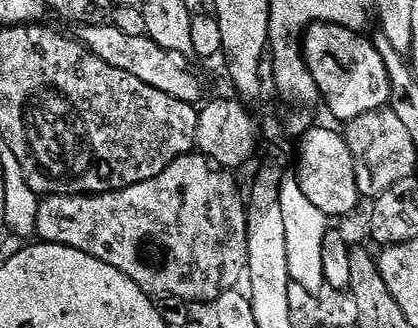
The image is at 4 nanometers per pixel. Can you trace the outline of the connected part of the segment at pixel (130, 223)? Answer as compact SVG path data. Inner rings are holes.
M198 152L183 154L173 160L156 178L147 182L133 184L124 190L111 190L106 194L49 194L40 201L37 208L37 226L35 234L42 241L61 244L69 248L77 248L77 252L85 252L97 260L105 260L117 272L129 276L143 291L152 296L168 294L171 298L184 298L187 302L214 303L215 298L223 290L229 290L240 285L247 268L247 208L244 195L239 195L239 186L234 182L232 175L222 168L216 168L208 159Z

